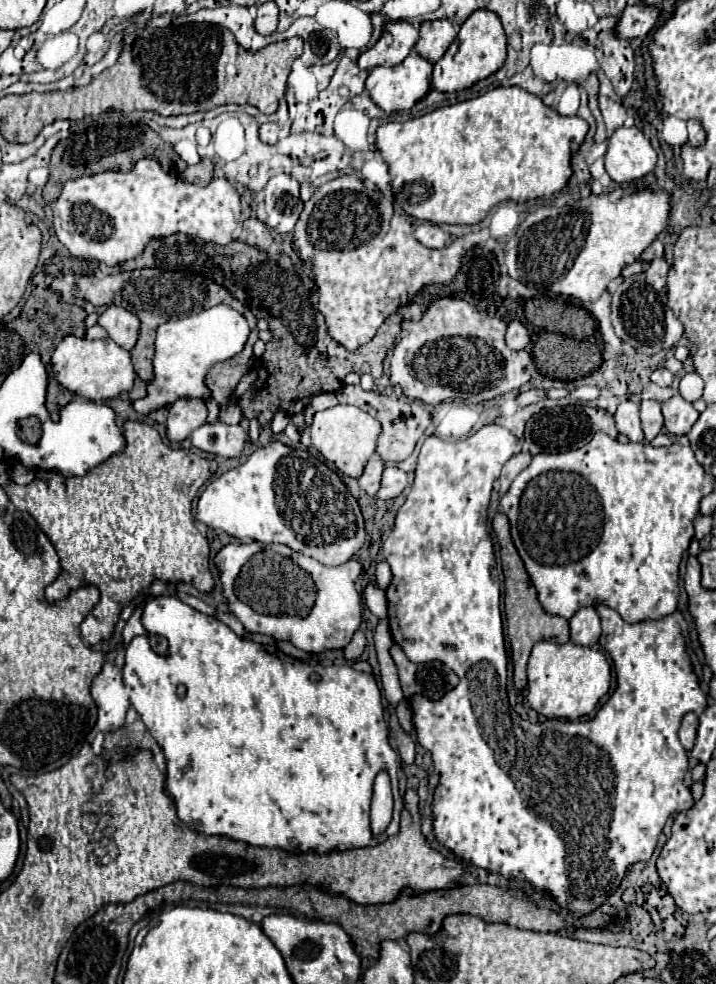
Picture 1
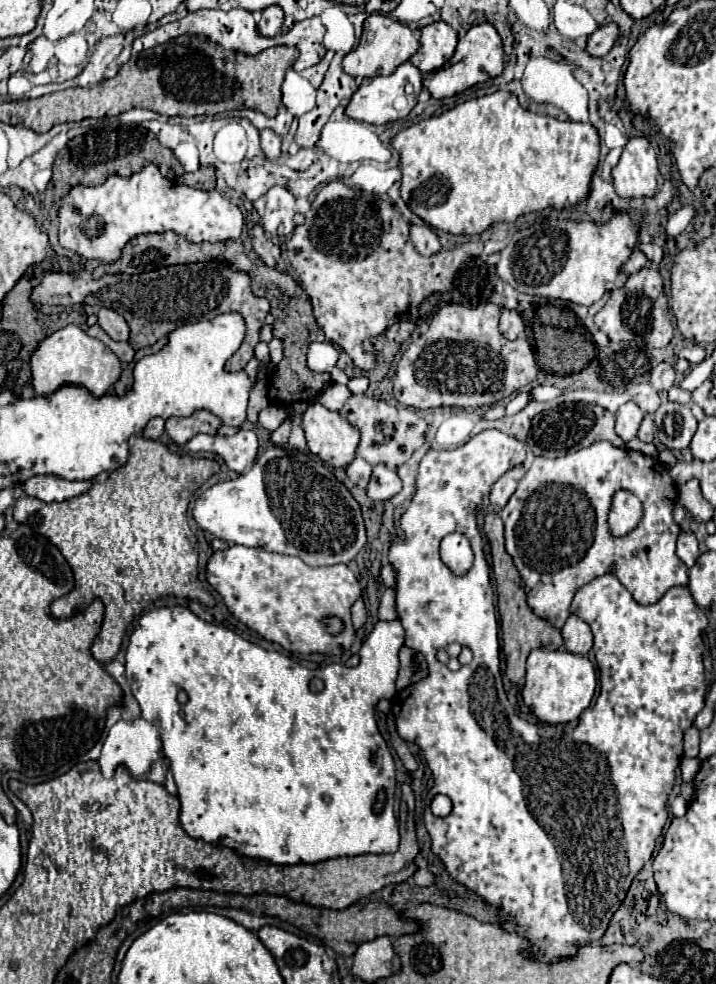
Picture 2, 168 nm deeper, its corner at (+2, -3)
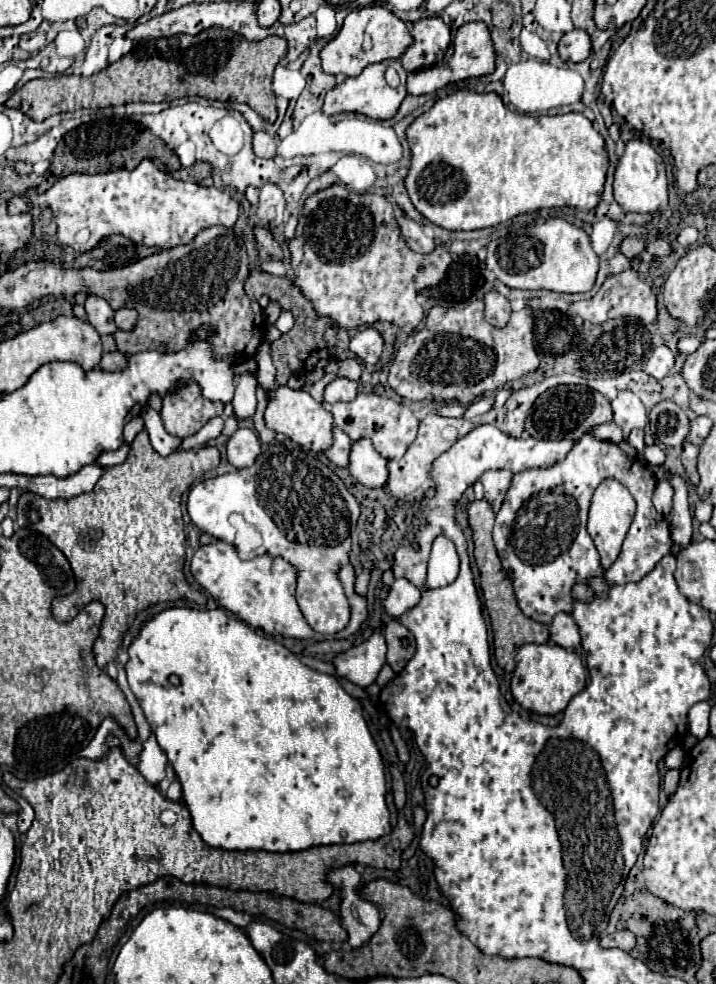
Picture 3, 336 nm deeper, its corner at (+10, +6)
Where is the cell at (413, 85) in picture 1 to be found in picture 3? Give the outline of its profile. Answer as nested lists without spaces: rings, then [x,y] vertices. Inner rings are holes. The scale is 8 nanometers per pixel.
[[[383,60],[383,62],[371,64],[371,66],[367,66],[359,76],[347,78],[345,82],[341,82],[341,84],[337,84],[333,90],[329,90],[327,96],[325,96],[323,112],[325,112],[325,114],[359,112],[359,114],[365,114],[365,116],[375,118],[375,120],[389,120],[389,118],[395,116],[399,104],[401,104],[403,98],[407,96],[405,80],[407,80],[407,72],[405,72],[405,68],[401,66],[399,60]],[[387,66],[395,66],[395,70],[399,72],[399,76],[401,76],[401,86],[399,86],[399,88],[391,88],[391,86],[385,82],[385,70],[387,70]]]

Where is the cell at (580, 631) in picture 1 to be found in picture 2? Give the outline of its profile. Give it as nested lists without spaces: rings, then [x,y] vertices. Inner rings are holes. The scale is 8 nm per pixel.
[[[569,615],[569,619],[563,625],[561,633],[563,633],[565,649],[569,653],[587,655],[591,651],[591,647],[593,647],[593,633],[591,633],[589,625],[585,621],[581,621],[577,615]]]

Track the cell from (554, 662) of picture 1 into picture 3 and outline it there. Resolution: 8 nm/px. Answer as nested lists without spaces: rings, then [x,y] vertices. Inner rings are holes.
[[[523,644],[515,656],[515,672],[511,678],[513,698],[531,712],[537,714],[557,714],[567,708],[586,686],[587,670],[581,656],[573,650],[565,650],[557,644]]]

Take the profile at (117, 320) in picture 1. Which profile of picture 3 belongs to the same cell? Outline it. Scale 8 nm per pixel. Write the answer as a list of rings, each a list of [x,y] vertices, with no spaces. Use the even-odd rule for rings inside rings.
[[[89,296],[85,302],[85,310],[87,310],[87,320],[89,324],[99,332],[99,334],[113,334],[117,330],[115,322],[113,322],[113,310],[111,306],[97,296]]]

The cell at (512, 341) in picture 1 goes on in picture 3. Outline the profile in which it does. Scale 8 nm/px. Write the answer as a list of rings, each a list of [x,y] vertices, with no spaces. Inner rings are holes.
[[[495,290],[489,292],[485,296],[485,320],[497,328],[503,328],[509,322],[509,316],[511,316],[509,300]]]

